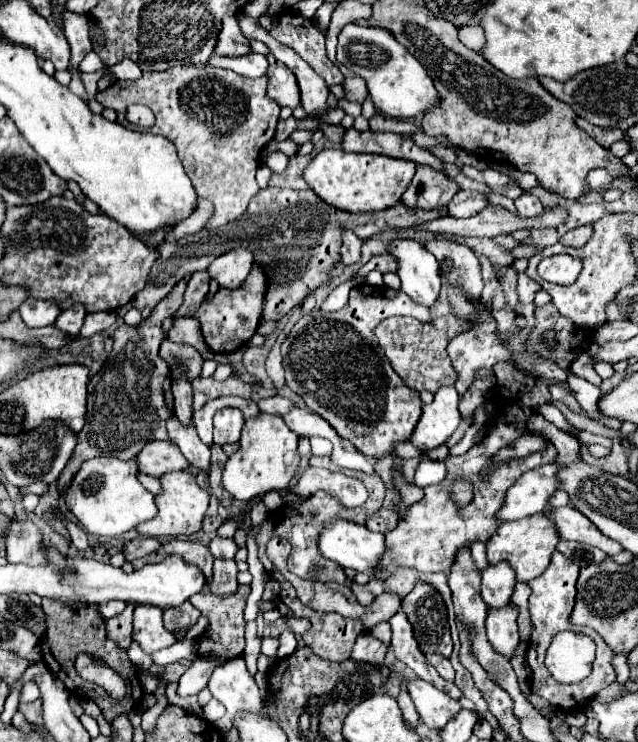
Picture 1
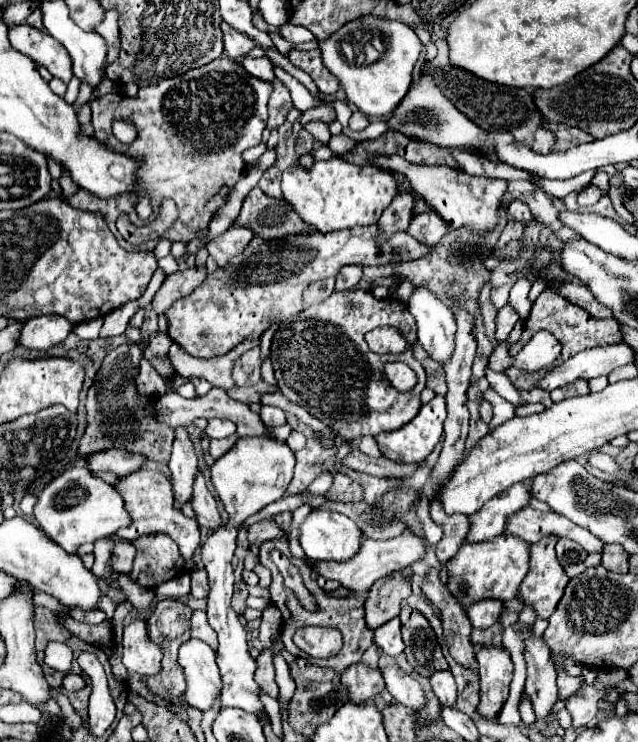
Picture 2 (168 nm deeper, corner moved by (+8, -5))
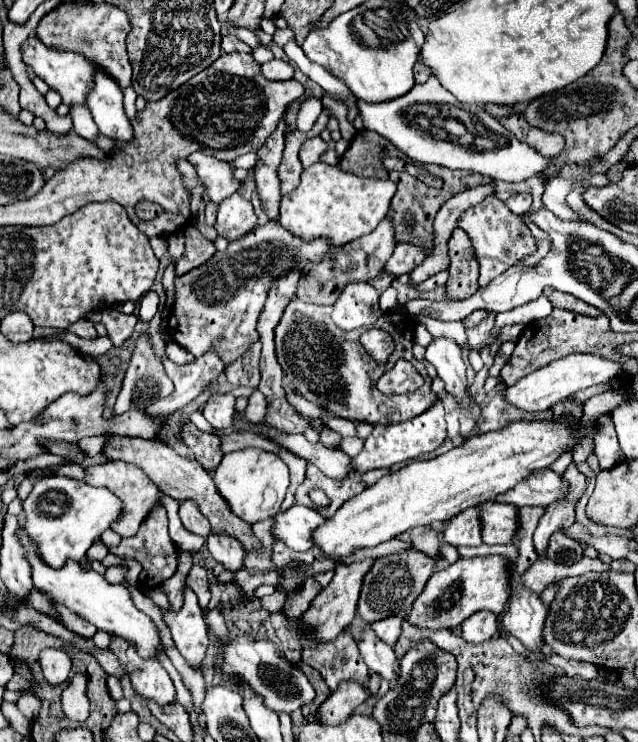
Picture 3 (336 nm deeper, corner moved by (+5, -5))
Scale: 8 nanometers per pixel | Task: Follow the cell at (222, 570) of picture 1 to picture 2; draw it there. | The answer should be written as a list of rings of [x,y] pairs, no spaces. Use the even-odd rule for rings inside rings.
[[[205,568],[193,570],[193,574],[191,574],[191,596],[205,598],[209,594],[207,590],[209,590],[209,586],[207,586],[207,572],[205,572]]]

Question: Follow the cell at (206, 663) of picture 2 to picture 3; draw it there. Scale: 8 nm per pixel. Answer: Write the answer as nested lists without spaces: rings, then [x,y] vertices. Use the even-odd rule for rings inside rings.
[[[184,586],[184,606],[180,612],[164,612],[164,620],[172,632],[172,640],[184,660],[196,668],[208,650],[208,630],[196,594]]]

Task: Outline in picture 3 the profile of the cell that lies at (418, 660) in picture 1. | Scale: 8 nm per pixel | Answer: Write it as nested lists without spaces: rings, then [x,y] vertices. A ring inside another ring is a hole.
[[[390,616],[384,620],[378,620],[372,624],[374,632],[380,636],[380,640],[384,640],[386,644],[390,644],[392,648],[398,644],[398,636],[402,632],[402,618],[400,616]]]

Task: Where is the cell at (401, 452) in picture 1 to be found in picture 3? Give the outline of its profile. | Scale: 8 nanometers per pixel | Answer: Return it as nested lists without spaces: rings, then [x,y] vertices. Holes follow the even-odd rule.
[[[342,438],[342,444],[344,444],[342,448],[348,456],[356,456],[364,448],[364,440],[358,440],[358,438]]]

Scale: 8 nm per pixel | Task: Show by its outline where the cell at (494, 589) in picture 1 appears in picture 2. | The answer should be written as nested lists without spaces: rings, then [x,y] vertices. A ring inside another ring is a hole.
[[[481,600],[467,608],[467,618],[471,620],[473,628],[489,628],[497,622],[503,604],[497,600]]]

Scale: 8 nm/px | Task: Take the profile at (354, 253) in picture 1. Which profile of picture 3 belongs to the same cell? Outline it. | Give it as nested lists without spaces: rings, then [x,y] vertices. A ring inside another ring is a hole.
[[[348,284],[344,292],[340,292],[332,320],[342,328],[342,330],[354,330],[362,326],[372,326],[380,316],[382,310],[378,306],[378,290],[370,284]]]

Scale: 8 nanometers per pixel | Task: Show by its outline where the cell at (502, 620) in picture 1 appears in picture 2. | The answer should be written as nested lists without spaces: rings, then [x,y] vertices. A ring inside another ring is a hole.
[[[479,648],[479,706],[477,712],[491,720],[497,718],[507,696],[513,678],[513,662],[505,648]]]

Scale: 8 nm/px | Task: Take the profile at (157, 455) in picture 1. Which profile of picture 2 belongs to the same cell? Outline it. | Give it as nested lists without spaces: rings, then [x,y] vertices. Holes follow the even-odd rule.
[[[113,448],[113,450],[105,450],[105,452],[93,452],[85,462],[93,472],[105,470],[105,472],[113,472],[117,476],[127,476],[129,472],[135,472],[141,468],[141,464],[145,462],[145,456],[137,456],[127,450]]]

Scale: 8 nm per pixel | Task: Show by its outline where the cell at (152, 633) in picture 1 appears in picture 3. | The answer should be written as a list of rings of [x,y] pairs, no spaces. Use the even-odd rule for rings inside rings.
[[[132,644],[128,646],[126,656],[128,656],[128,676],[136,694],[140,694],[144,700],[152,698],[160,706],[176,700],[174,684],[158,660],[144,660],[142,656],[138,656]]]

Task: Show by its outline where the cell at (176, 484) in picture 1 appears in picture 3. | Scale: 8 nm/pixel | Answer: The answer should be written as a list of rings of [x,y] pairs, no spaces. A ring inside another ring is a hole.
[[[108,462],[102,466],[94,466],[88,468],[88,476],[86,482],[92,486],[104,486],[108,490],[112,490],[122,502],[124,502],[124,514],[120,518],[118,524],[112,524],[112,530],[116,534],[120,534],[122,538],[134,536],[140,528],[140,524],[144,522],[144,518],[148,518],[148,512],[152,512],[154,504],[160,504],[160,490],[156,488],[156,484],[152,484],[152,480],[148,480],[148,476],[144,476],[144,472],[140,472],[140,468],[136,468],[136,464],[124,464],[124,462]]]

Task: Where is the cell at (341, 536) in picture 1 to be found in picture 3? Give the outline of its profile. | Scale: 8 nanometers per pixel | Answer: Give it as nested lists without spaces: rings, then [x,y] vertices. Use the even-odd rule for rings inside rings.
[[[294,504],[290,510],[276,514],[272,534],[274,538],[282,540],[288,548],[296,552],[306,552],[316,546],[312,544],[312,530],[316,530],[324,520],[326,518],[322,518],[318,510]]]

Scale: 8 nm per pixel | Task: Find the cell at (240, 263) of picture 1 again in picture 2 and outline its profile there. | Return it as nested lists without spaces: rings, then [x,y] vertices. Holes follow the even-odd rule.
[[[233,222],[223,234],[215,236],[209,242],[209,254],[223,268],[227,264],[227,260],[231,260],[233,256],[237,256],[237,252],[243,252],[243,248],[249,244],[251,238],[253,238],[251,228]]]

